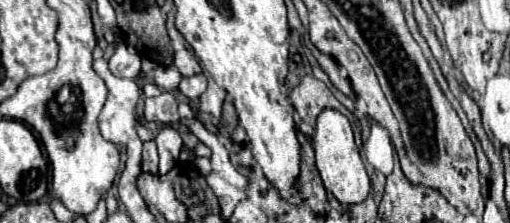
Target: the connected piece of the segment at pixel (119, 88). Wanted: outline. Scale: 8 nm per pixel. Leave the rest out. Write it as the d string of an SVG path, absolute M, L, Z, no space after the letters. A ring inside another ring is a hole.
M104 58L93 60L93 69L96 70L96 74L98 74L98 76L106 82L106 86L108 86L108 100L106 100L106 104L104 104L104 108L102 108L102 114L106 114L104 120L108 120L108 122L116 128L116 136L106 136L104 132L102 132L102 136L104 136L106 140L118 144L118 146L126 146L132 138L136 138L136 130L134 130L134 108L136 108L136 104L138 104L138 100L140 100L140 88L138 88L138 84L136 84L134 80L114 76L114 74L108 70L108 62L106 62Z

